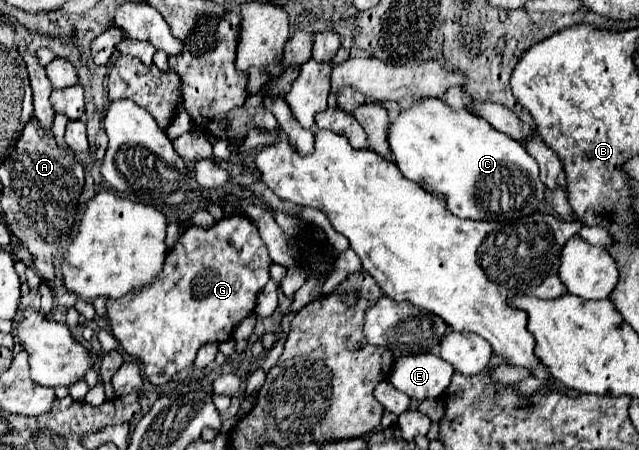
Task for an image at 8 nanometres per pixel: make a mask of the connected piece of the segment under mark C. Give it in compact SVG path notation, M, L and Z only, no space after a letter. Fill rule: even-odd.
M422 99L410 109L402 111L388 127L388 145L394 155L394 163L400 173L424 187L428 193L442 195L448 211L462 219L478 221L512 221L534 213L544 201L544 183L538 177L538 163L526 153L520 143L500 131L496 131L482 117L468 109L450 109L440 99Z

